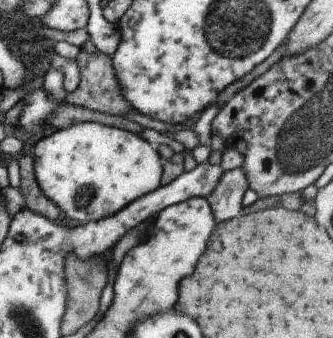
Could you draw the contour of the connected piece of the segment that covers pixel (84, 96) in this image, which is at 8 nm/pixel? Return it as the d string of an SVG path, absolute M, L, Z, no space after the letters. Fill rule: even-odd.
M81 50L75 60L80 81L73 92L66 93L65 102L110 115L125 116L129 111L135 111L120 93L110 56Z

